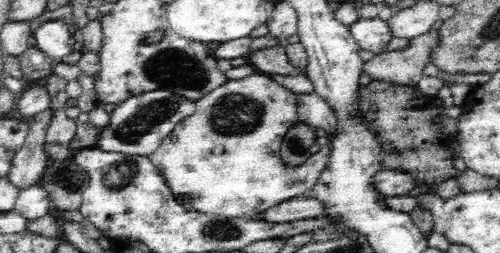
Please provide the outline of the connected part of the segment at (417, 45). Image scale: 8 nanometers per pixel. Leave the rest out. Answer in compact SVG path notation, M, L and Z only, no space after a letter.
M437 30L411 39L407 49L374 55L364 63L363 71L372 81L387 85L417 86L423 70L430 62L429 52L436 44Z

